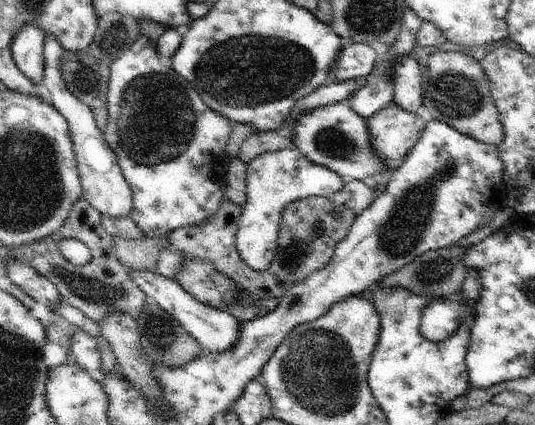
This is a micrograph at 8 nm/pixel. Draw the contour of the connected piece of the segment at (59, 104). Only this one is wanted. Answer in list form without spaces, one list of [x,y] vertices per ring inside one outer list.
[[[45,33],[44,41],[44,81],[42,85],[50,91],[49,101],[60,111],[68,121],[70,133],[72,133],[73,148],[76,154],[77,167],[83,187],[86,201],[93,205],[104,217],[126,217],[133,207],[133,191],[124,179],[118,157],[110,149],[108,142],[104,139],[103,132],[98,129],[92,110],[74,97],[66,87],[60,71],[62,55],[66,51],[56,37]]]

